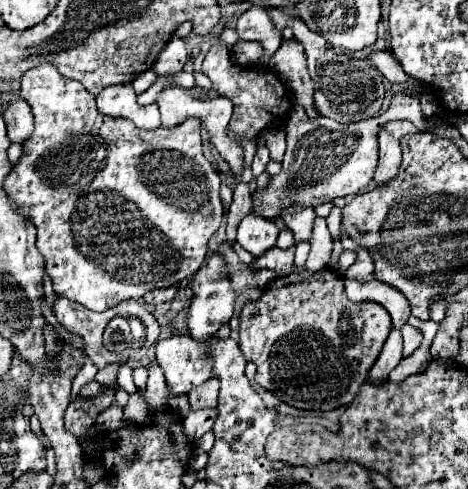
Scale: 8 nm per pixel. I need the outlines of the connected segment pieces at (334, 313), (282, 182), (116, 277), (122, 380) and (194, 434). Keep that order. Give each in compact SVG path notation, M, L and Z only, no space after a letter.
M341 280L339 296L291 296L289 286L281 290L269 288L257 302L245 304L241 310L239 346L245 358L257 364L257 384L293 408L327 412L353 402L361 384L367 382L369 370L375 364L391 328L391 316L383 306L375 302L351 302L341 290Z
M399 94L393 96L393 102L391 102L389 110L385 114L381 114L379 118L367 118L367 120L353 122L353 124L339 124L339 122L329 120L329 118L311 120L311 118L307 118L305 110L299 104L295 104L291 108L291 114L289 114L287 124L285 124L287 126L287 152L285 152L285 158L281 162L283 168L277 176L271 176L271 180L263 188L257 188L251 194L253 214L257 214L265 220L277 220L277 218L281 218L283 212L287 212L287 208L295 208L295 210L315 208L315 206L331 202L339 196L359 192L361 188L365 188L369 184L369 180L373 178L375 166L377 166L377 132L379 132L379 126L385 126L387 120L399 120L399 118L413 118L413 124L421 132L433 130L433 124L439 122L437 114L425 116L421 112L419 98L399 98Z
M49 64L35 66L23 74L21 94L33 110L35 130L33 130L33 136L27 138L27 142L23 144L21 162L15 168L11 168L11 172L5 178L5 192L7 192L9 200L17 206L21 216L29 218L29 222L33 222L33 226L37 228L37 246L39 246L41 254L47 258L47 274L53 280L53 292L57 296L65 296L67 300L79 302L95 312L103 312L123 300L141 298L141 294L145 294L145 286L149 286L157 274L169 274L171 286L193 276L199 270L199 266L203 264L205 254L207 254L207 242L217 232L221 218L223 218L223 206L221 206L221 198L219 198L221 180L219 180L217 170L203 156L199 118L187 118L183 124L179 124L175 128L157 128L157 130L141 130L127 118L107 118L107 116L99 114L99 110L95 106L95 96L91 92L87 92L81 82L63 78L57 72L57 68L49 66Z
M121 366L121 372L119 372L119 376L117 376L117 382L119 382L119 386L125 390L125 392L129 392L129 394L135 394L137 392L137 388L135 388L135 384L133 384L133 376L131 376L131 368L129 366Z
M199 410L199 412L189 412L183 418L183 432L189 440L197 442L205 432L213 428L215 422L215 410Z

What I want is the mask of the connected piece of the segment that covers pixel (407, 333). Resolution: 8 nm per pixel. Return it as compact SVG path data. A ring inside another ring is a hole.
M405 324L405 326L401 328L401 332L403 332L403 340L405 340L403 356L409 356L409 354L413 354L413 352L419 348L419 344L421 344L421 340L423 340L423 334L421 334L417 328L413 328L411 324Z

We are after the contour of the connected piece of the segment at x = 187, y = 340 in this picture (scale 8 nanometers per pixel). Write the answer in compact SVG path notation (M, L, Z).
M179 334L169 340L159 340L155 350L157 362L165 372L167 386L175 396L189 394L213 376L213 362L207 346L203 342L195 342L191 336Z

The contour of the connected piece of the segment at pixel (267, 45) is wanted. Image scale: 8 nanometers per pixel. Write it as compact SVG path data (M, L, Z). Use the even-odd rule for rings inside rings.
M259 4L251 6L247 12L243 12L237 20L237 34L243 40L257 40L263 46L263 56L257 64L267 66L271 54L275 54L279 50L279 46L283 44L283 34L273 26L271 16L267 14L267 10Z

